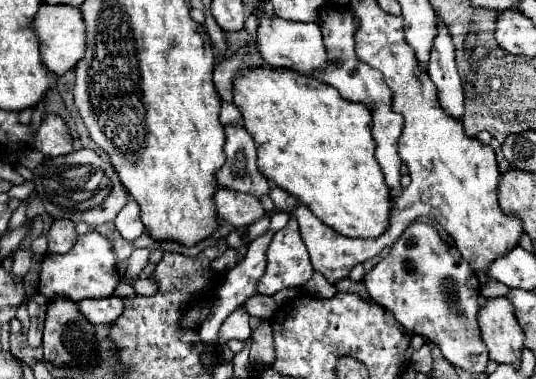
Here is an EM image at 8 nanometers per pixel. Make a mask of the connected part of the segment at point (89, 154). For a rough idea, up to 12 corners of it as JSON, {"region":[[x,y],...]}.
{"region":[[88,148],[44,158],[34,188],[50,216],[90,226],[128,202]]}

